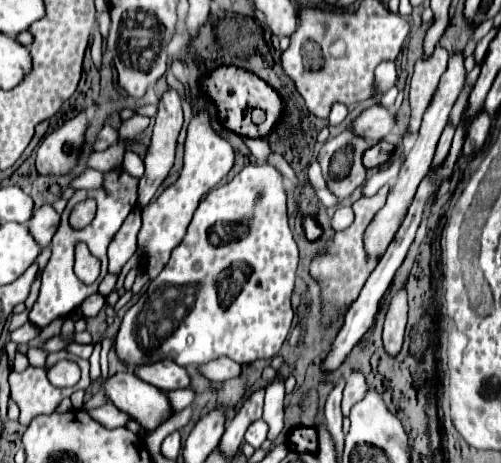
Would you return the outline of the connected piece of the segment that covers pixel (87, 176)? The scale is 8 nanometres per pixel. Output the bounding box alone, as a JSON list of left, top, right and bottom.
[70,170,102,190]

